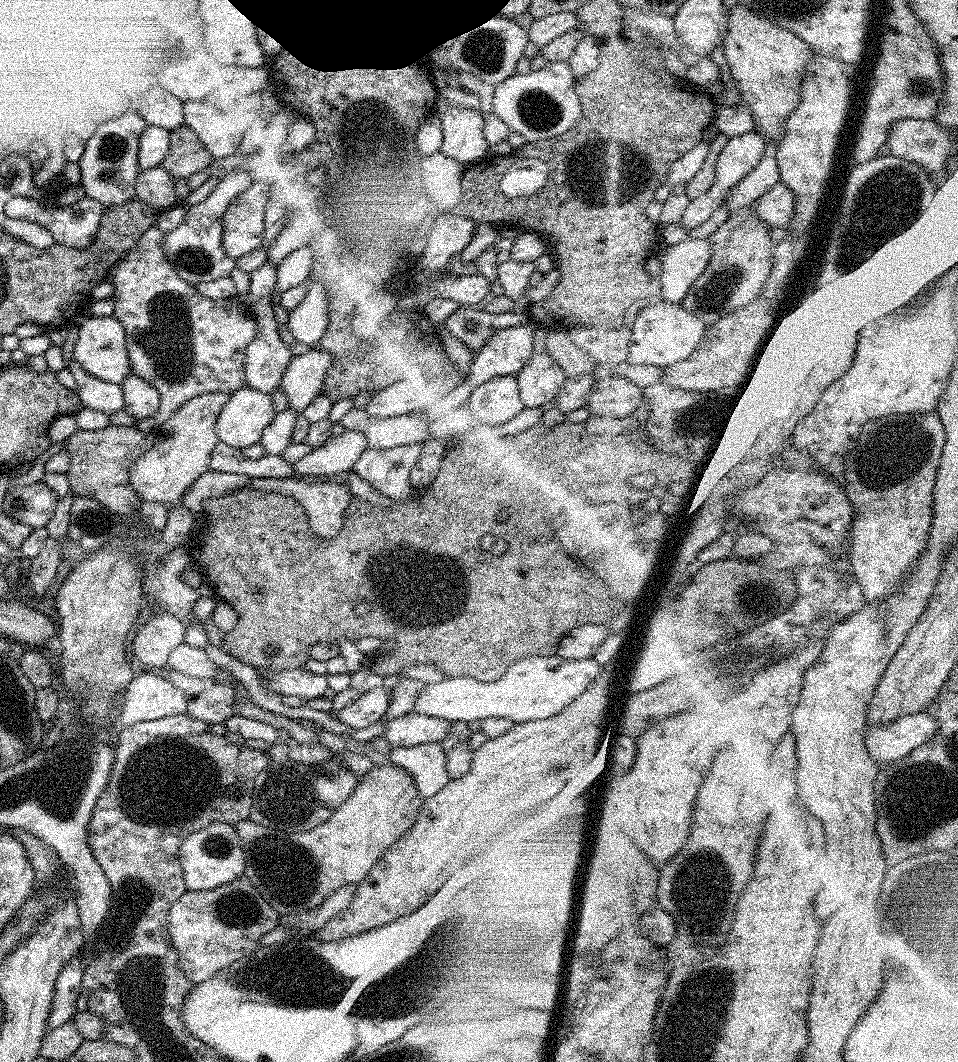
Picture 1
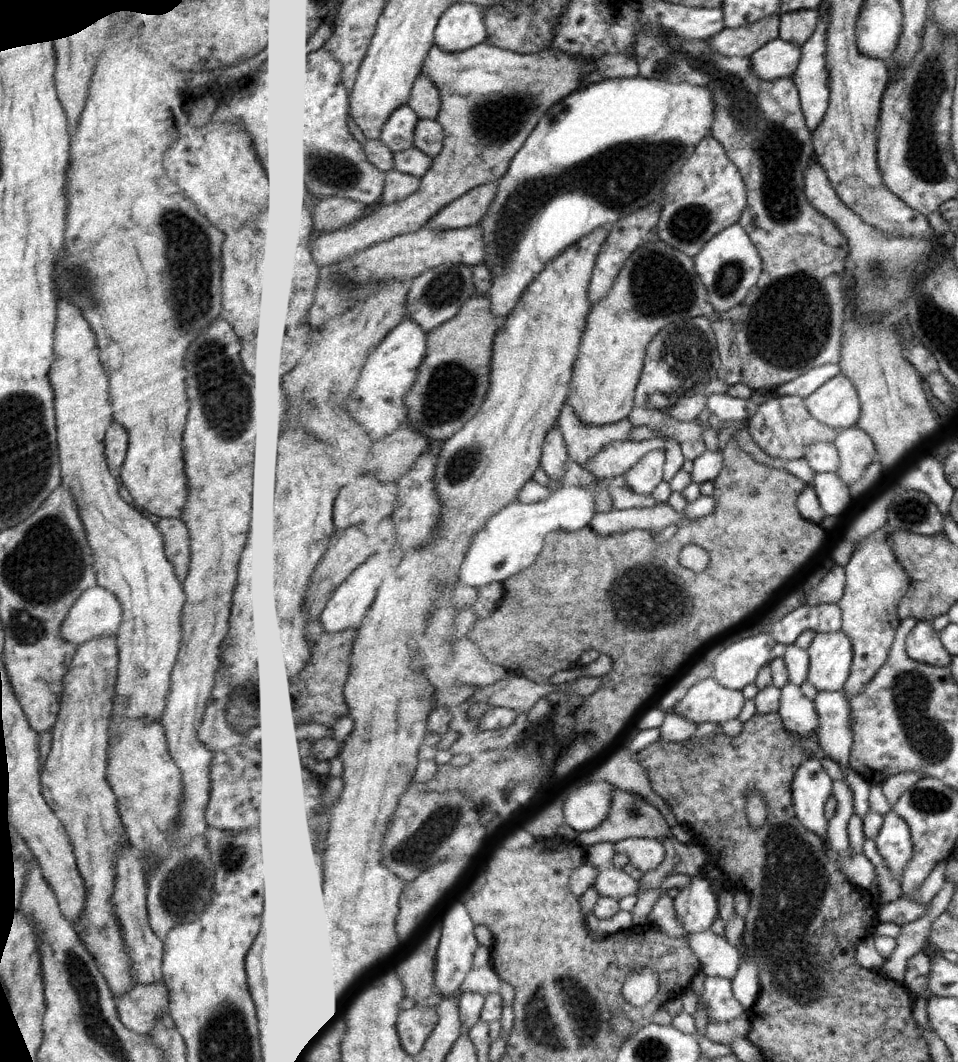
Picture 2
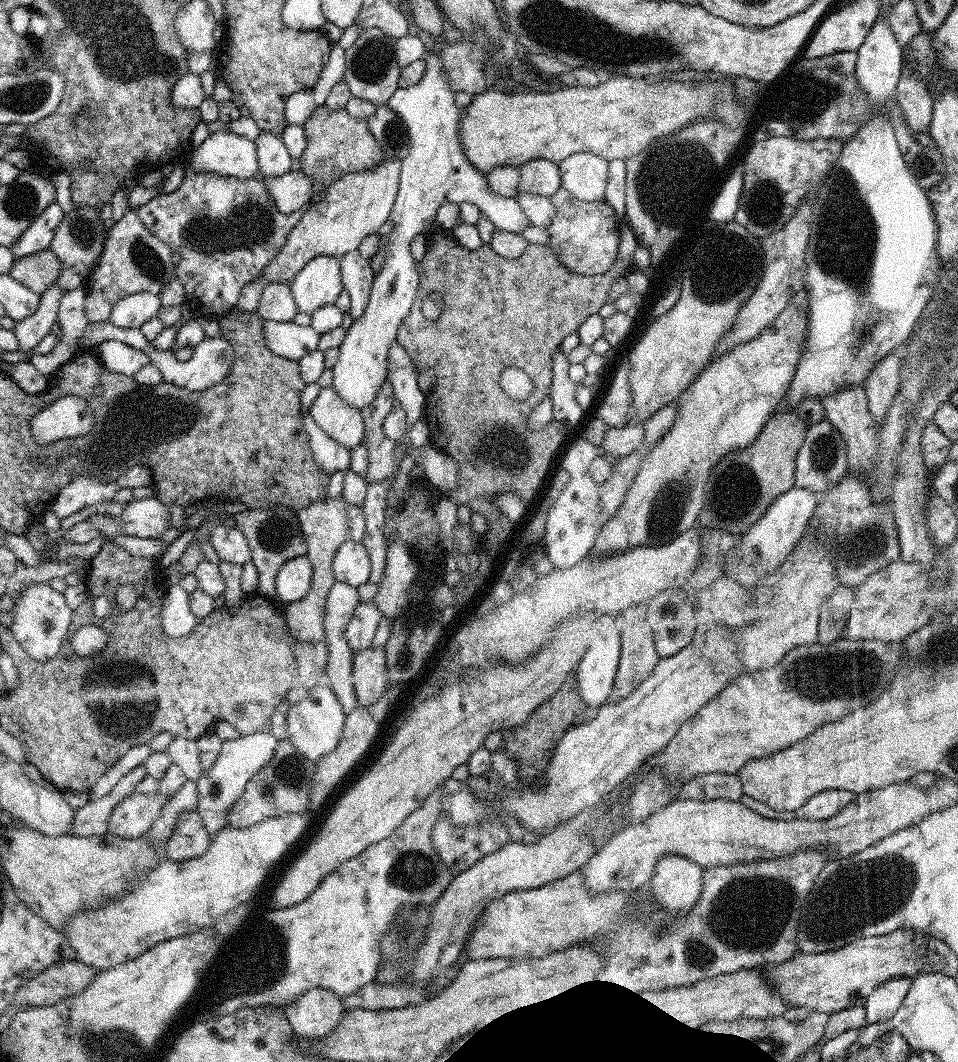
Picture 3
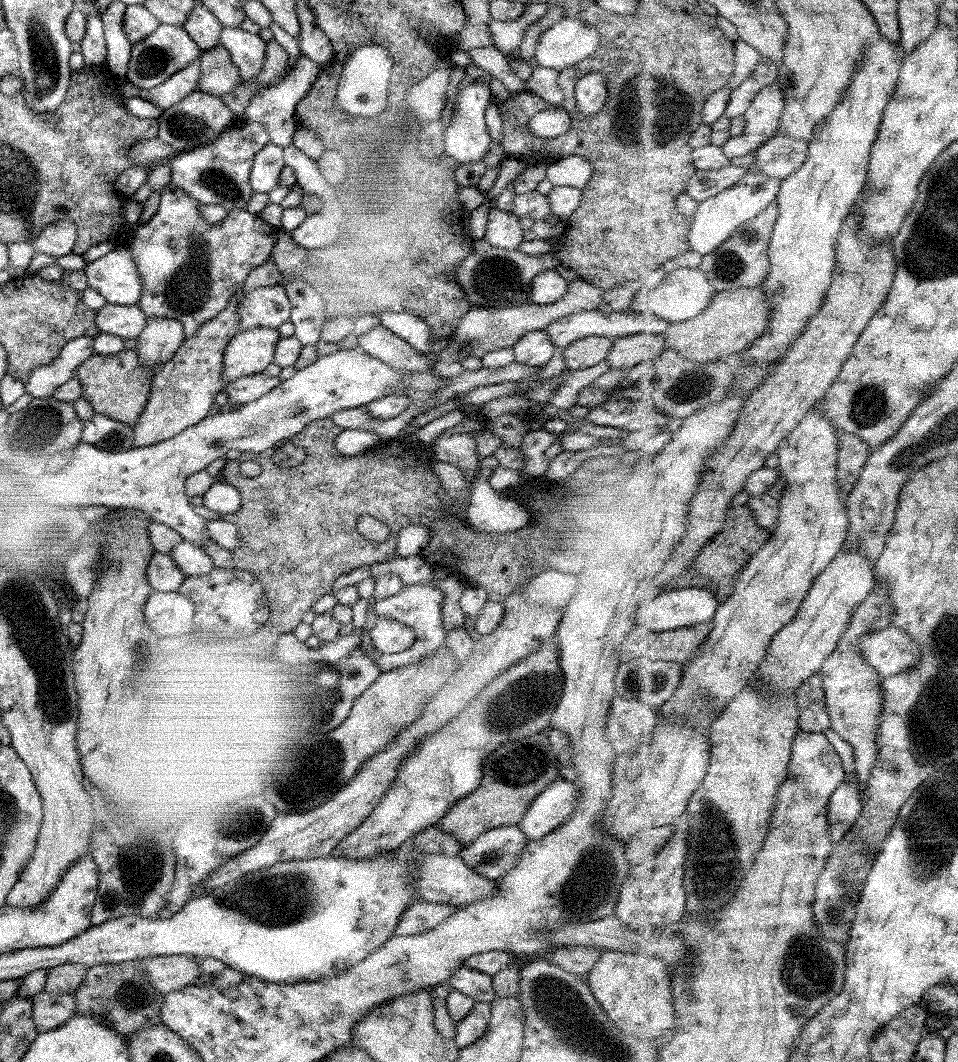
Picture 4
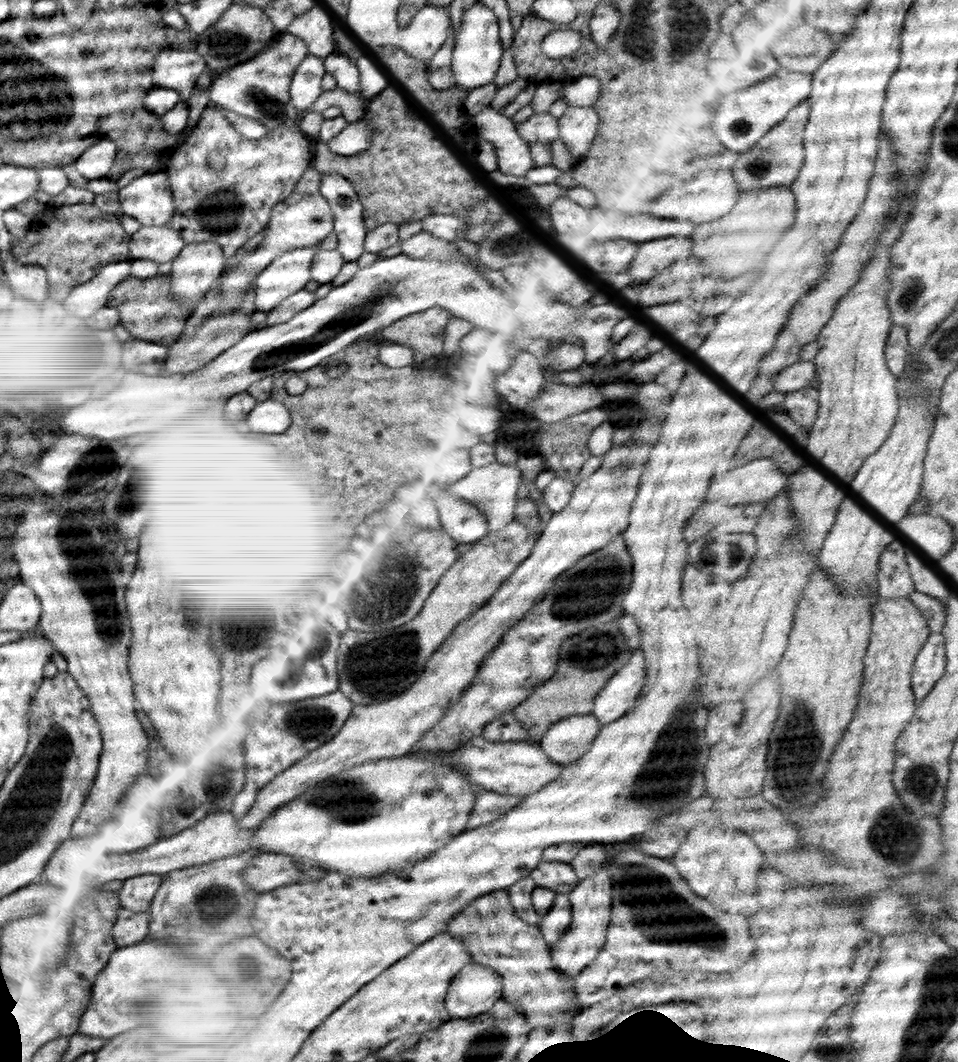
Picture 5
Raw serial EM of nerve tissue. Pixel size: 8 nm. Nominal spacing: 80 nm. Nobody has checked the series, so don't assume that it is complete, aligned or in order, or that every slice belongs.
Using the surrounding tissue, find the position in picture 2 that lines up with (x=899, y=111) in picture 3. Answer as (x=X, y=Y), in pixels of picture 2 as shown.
(x=722, y=65)

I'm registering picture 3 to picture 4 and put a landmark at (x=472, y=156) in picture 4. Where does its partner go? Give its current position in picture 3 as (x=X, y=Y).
(x=149, y=517)

